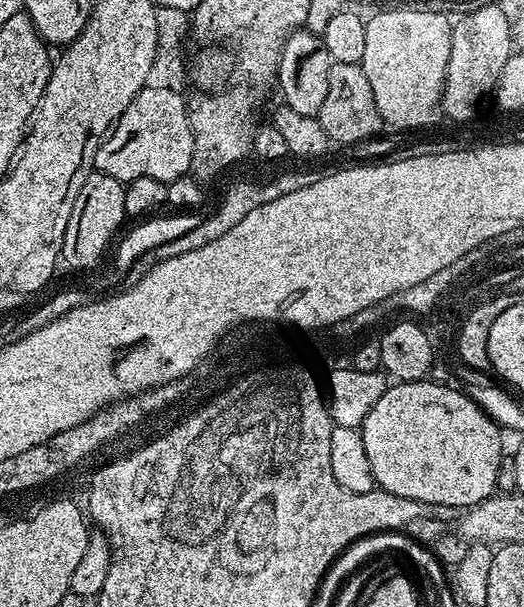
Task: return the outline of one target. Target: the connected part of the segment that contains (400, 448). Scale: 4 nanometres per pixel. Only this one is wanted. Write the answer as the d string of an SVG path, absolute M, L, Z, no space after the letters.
M418 381L395 383L393 386L387 387L385 394L380 398L380 402L376 402L376 406L372 408L368 414L368 418L364 418L364 422L360 425L360 431L364 438L364 450L368 450L368 462L372 466L374 482L381 491L391 492L400 498L419 500L425 504L452 506L456 510L471 508L473 504L478 504L481 500L486 500L488 497L495 495L497 472L500 470L501 460L504 455L501 436L503 433L500 431L499 425L495 424L494 421L470 399L465 391L460 390L460 392L457 392L457 390L458 388L454 386L430 388L430 384L419 384Z

